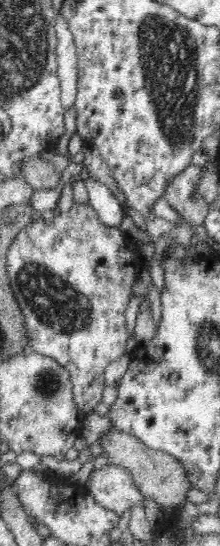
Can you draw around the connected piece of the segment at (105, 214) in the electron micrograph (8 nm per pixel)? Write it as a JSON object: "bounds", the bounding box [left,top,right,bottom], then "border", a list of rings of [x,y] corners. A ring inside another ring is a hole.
{"bounds":[84,175,127,227],"border":[[[92,175],[84,181],[89,197],[88,202],[99,215],[101,222],[113,227],[119,226],[127,216],[119,200],[115,198],[106,185],[100,183]]]}

